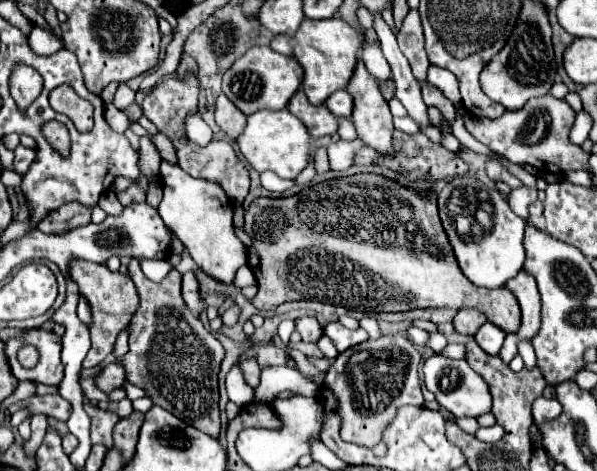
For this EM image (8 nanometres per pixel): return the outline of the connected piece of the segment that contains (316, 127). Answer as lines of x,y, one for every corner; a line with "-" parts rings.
301,89
289,99
287,109
301,119
301,123
307,127
313,139
319,139
323,135
331,135
337,131
337,117
333,117
333,113
329,113
325,105
311,105

